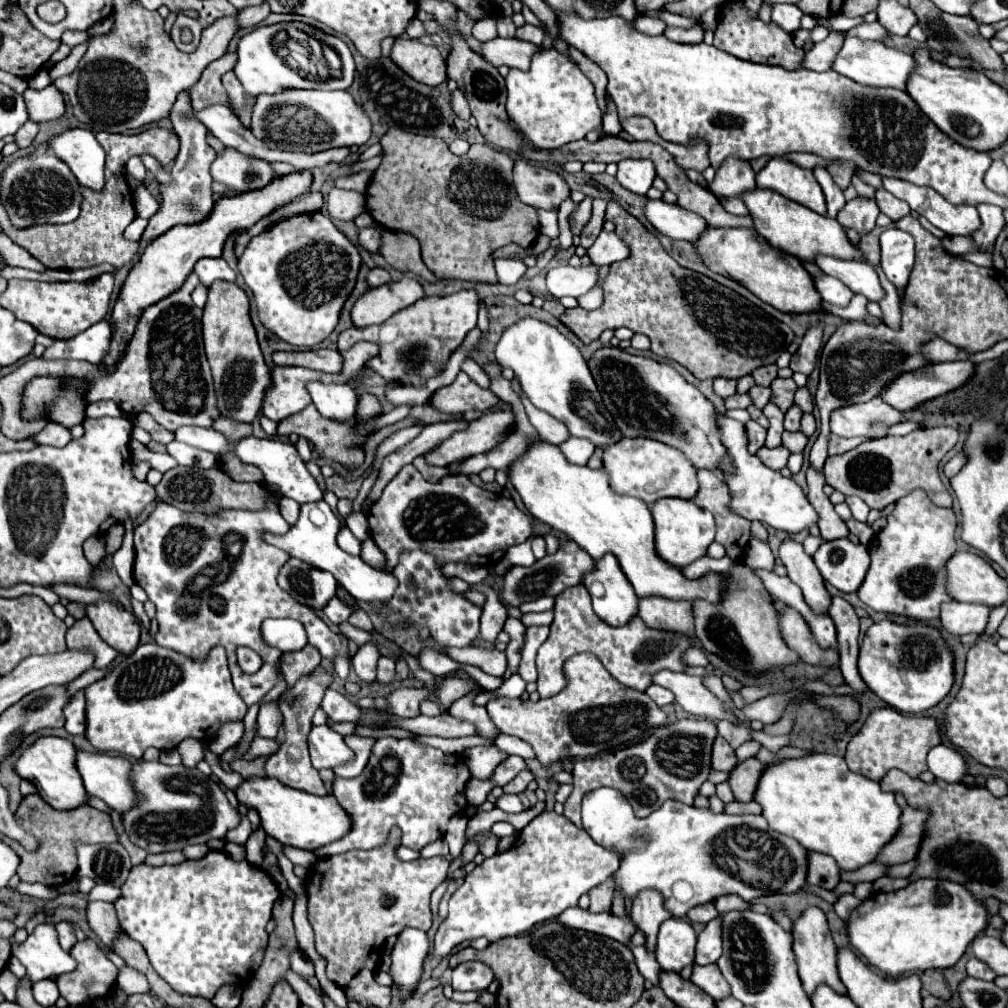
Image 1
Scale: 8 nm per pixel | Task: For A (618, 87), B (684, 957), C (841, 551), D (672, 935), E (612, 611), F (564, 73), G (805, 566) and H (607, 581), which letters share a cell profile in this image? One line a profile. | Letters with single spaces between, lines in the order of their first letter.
A
B D
C
E H
F
G

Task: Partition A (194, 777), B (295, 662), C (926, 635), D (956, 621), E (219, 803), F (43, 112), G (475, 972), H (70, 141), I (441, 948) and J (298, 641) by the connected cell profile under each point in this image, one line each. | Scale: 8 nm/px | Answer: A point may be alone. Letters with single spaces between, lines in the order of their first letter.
A E
B
C
D
F
G
H
I
J

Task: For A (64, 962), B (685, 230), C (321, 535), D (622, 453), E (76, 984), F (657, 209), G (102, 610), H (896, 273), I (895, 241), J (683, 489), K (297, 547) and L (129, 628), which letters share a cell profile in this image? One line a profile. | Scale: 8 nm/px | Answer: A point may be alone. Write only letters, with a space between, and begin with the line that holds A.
A
B F
C K
D J
E
G L
H I

